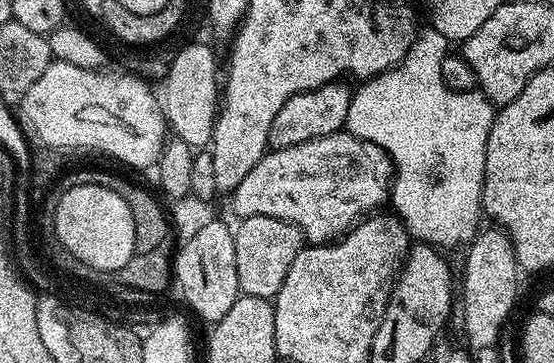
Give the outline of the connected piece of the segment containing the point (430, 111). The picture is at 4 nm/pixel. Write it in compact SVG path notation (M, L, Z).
M422 29L417 34L418 39L412 49L397 67L363 82L359 86L362 88L351 94L345 130L358 139L363 139L365 143L371 143L386 151L390 162L394 164L393 210L411 236L418 243L426 243L435 249L462 249L478 234L478 218L483 218L484 215L484 161L488 149L488 133L494 124L496 107L481 90L453 91L447 83L442 82L440 65L444 65L444 57L452 47L451 40L446 39L444 33Z

